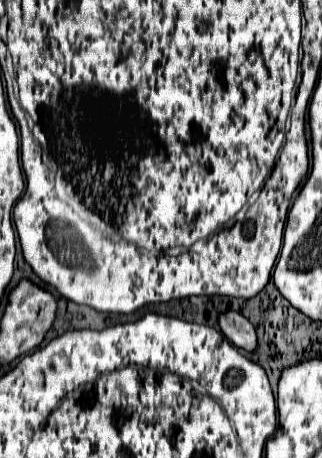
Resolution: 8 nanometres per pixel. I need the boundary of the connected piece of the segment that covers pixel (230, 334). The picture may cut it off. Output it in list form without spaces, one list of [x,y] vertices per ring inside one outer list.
[[[226,312],[218,318],[220,330],[222,334],[236,344],[238,348],[244,348],[248,352],[254,352],[258,346],[258,338],[256,338],[256,330],[254,326],[240,314],[240,312]]]

